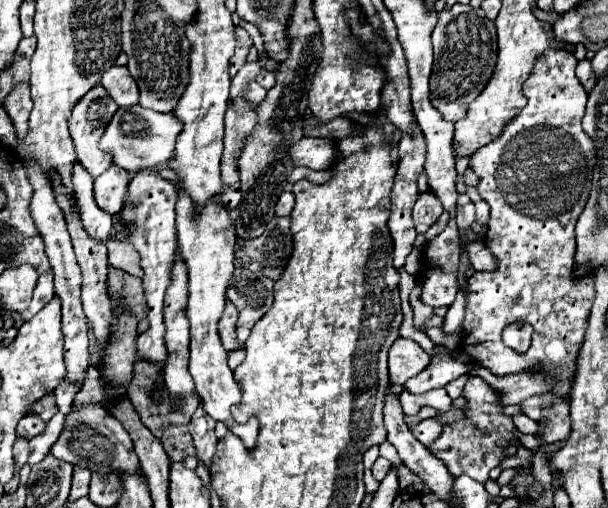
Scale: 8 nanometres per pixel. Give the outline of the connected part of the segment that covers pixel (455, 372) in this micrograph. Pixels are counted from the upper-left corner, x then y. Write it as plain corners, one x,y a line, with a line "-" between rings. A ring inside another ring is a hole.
438,346
438,354
432,356
430,368
426,368
426,372
420,372
418,376
410,378
404,384
404,388
410,394
424,394
434,388
444,388
450,380
454,380
462,374
468,374
468,372
470,372
470,366
464,366
462,362
452,358
444,346

